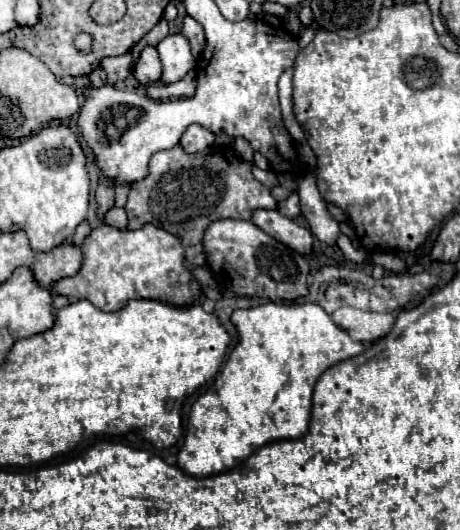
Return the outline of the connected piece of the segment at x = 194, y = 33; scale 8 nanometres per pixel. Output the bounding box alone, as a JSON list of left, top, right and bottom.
[182,16,206,58]

